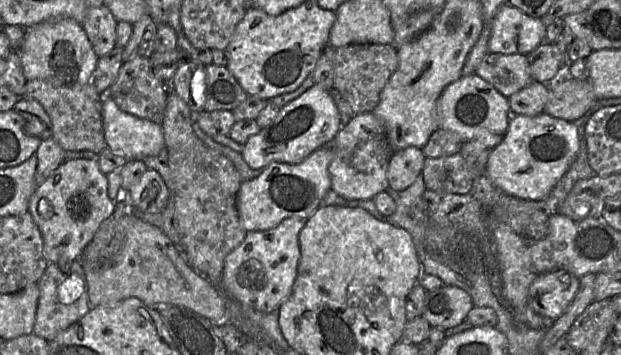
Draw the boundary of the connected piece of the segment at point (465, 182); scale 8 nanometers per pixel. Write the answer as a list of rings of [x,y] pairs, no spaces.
[[[460,152],[445,157],[426,157],[421,175],[427,190],[459,195],[472,193],[472,175]]]

